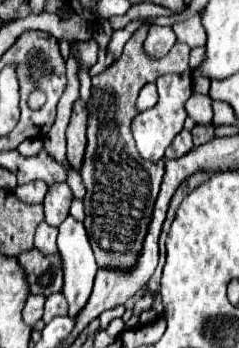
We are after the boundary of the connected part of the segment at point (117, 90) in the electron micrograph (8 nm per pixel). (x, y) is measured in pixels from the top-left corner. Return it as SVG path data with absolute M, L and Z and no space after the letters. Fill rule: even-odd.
M140 25L140 29L134 31L132 41L124 45L122 57L116 65L110 65L106 71L92 77L92 97L88 101L88 147L80 175L86 187L84 227L98 267L128 269L134 265L164 175L164 161L150 163L142 159L130 133L130 121L138 115L134 105L138 91L142 85L156 81L160 75L190 69L190 47L186 47L186 43L176 43L162 59L148 57L142 49L146 31L148 25Z

